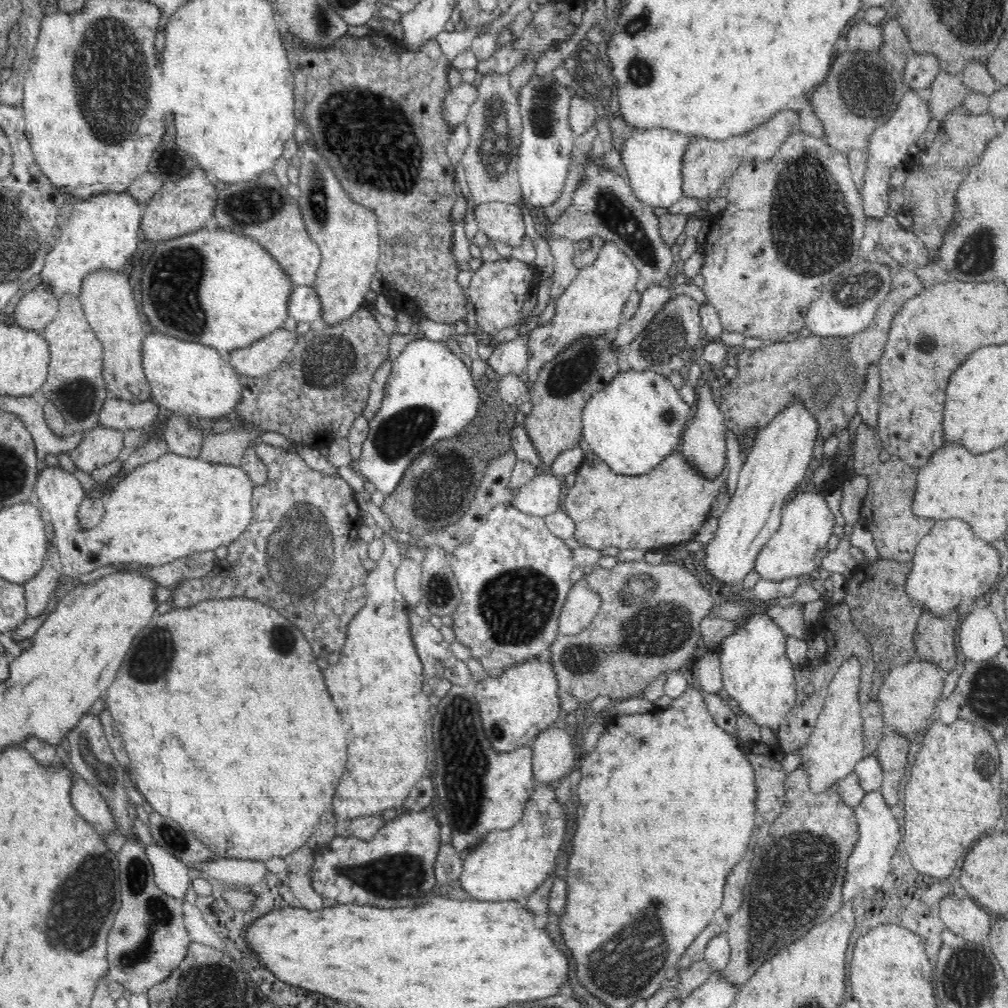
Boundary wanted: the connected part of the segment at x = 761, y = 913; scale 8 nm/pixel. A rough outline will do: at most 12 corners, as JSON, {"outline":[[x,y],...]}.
{"outline":[[787,773],[725,929],[745,982],[846,904],[858,838],[837,784]]}

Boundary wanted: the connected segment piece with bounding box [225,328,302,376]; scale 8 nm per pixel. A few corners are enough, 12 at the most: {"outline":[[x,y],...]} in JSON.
{"outline":[[280,328],[225,357],[240,376],[274,376],[295,341]]}

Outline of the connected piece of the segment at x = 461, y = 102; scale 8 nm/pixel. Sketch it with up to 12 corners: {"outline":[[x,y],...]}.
{"outline":[[476,82],[448,91],[441,116],[450,130],[464,123],[476,99]]}

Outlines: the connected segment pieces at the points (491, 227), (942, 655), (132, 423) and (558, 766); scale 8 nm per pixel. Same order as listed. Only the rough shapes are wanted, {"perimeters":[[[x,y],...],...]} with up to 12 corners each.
{"perimeters":[[[477,204],[479,230],[515,247],[526,235],[520,207]],[[956,611],[922,612],[914,631],[919,660],[956,664]],[[108,398],[98,422],[114,430],[156,425],[158,405],[151,399],[126,402]],[[545,728],[531,745],[533,780],[556,784],[574,767],[575,737]]]}

